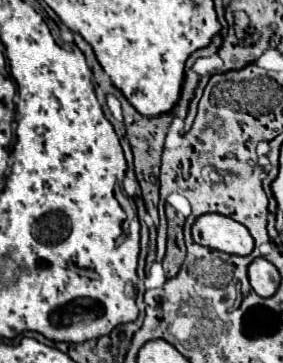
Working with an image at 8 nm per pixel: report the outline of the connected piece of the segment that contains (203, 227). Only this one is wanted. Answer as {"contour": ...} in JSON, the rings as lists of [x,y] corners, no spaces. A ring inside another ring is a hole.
{"contour":[[[216,213],[196,219],[192,237],[204,247],[232,255],[250,255],[254,251],[254,237],[250,231],[234,219],[224,219],[224,215]]]}

